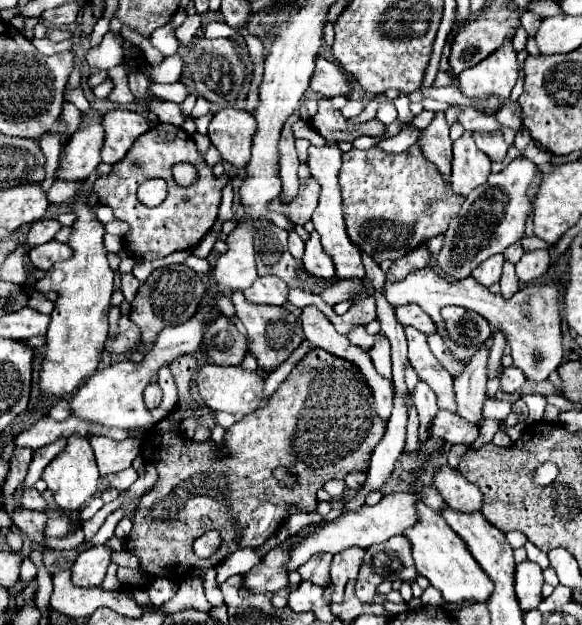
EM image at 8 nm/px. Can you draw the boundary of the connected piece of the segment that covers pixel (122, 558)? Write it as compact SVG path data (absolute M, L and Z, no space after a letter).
M120 551L112 555L112 561L116 561L120 567L130 567L130 569L138 569L138 559L134 559L134 555L130 555L128 551Z

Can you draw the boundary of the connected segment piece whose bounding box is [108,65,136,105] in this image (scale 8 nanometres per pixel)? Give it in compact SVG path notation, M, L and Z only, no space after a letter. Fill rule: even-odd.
M118 65L114 69L110 69L110 79L114 81L114 91L110 93L108 99L114 105L124 105L124 103L134 103L136 101L132 91L128 89L128 77L120 75L120 67Z

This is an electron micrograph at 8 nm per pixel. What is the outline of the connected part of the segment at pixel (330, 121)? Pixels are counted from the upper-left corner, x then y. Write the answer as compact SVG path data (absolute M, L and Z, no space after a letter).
M328 99L318 101L318 113L312 119L312 127L322 135L328 142L350 142L358 139L360 135L380 137L386 131L386 125L378 119L372 119L362 125L348 123L340 111L332 109L332 103Z

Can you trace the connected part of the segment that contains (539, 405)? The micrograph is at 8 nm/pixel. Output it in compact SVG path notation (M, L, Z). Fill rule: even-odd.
M524 395L522 399L526 401L526 405L528 405L528 409L530 409L528 423L530 423L530 425L532 425L532 423L540 423L542 417L544 417L544 409L546 409L546 405L548 405L546 397L542 397L542 395Z

